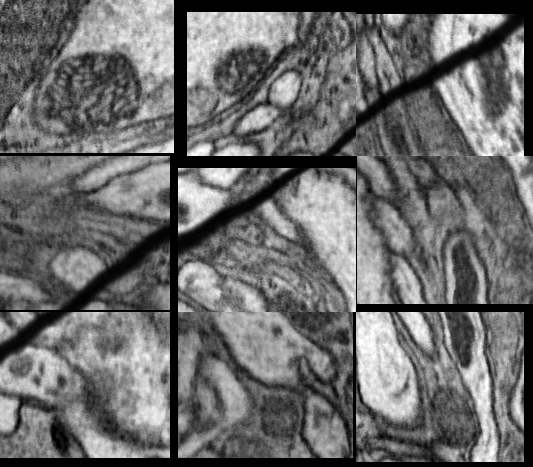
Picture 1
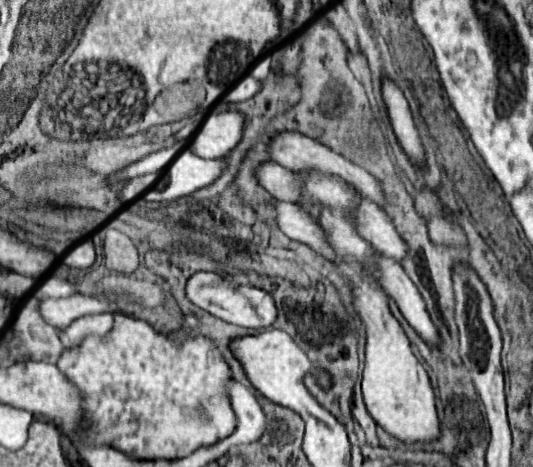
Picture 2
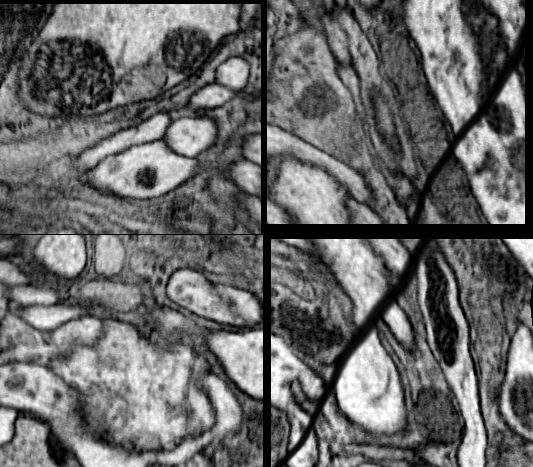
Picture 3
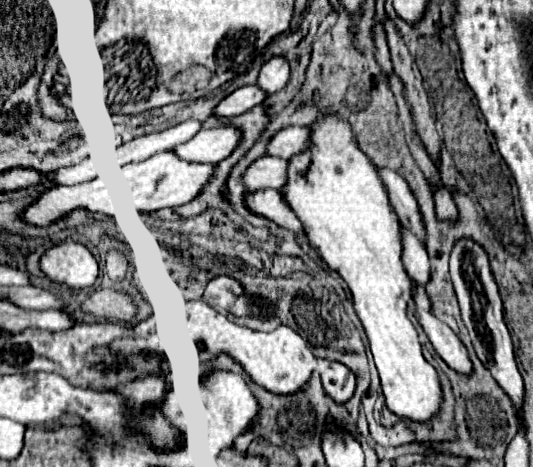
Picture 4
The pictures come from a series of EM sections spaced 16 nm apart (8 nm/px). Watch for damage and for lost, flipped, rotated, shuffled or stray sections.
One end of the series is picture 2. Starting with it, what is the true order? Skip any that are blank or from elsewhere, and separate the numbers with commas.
2, 3, 1, 4

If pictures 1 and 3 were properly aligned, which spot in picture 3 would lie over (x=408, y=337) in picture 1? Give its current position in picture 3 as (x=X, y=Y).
(x=388, y=336)

